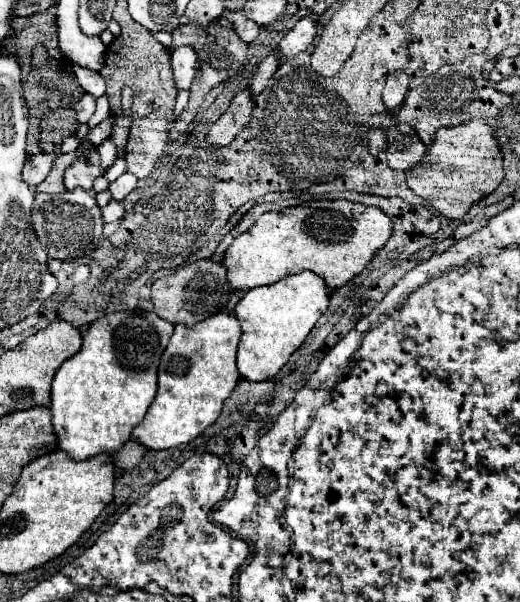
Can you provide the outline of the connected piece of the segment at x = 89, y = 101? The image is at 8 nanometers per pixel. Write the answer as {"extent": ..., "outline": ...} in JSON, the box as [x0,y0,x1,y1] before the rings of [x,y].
{"extent":[73,93,95,123],"outline":[[[83,93],[83,97],[75,103],[73,109],[77,111],[77,119],[79,119],[79,123],[87,123],[89,117],[93,115],[93,111],[95,111],[95,97],[89,95],[89,93]]]}

